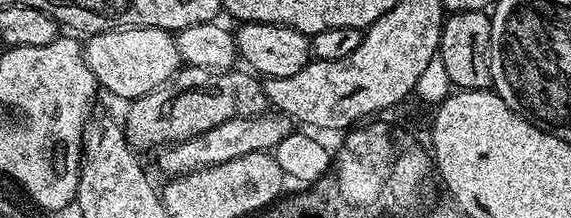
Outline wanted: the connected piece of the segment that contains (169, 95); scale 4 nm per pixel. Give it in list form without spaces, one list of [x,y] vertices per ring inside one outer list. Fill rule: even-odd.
[[[185,66],[169,79],[165,87],[132,101],[128,105],[129,113],[123,119],[123,131],[130,147],[157,150],[203,134],[219,126],[219,122],[261,115],[267,108],[262,81],[252,71],[237,71],[212,72],[206,68]]]

